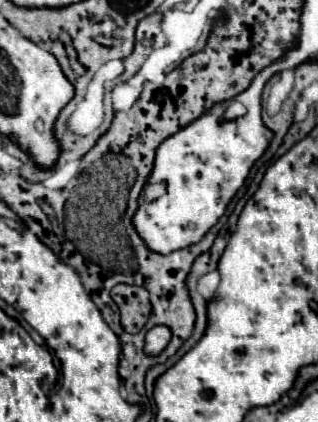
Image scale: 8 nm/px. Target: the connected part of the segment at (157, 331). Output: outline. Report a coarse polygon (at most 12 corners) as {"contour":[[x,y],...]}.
{"contour":[[153,327],[145,341],[147,353],[155,355],[167,347],[167,327]]}

